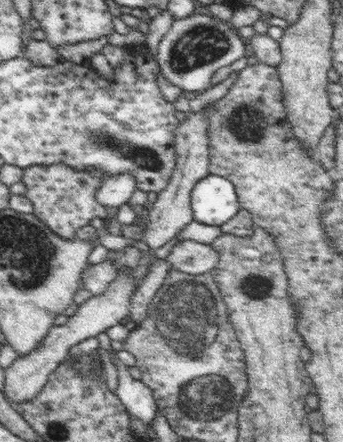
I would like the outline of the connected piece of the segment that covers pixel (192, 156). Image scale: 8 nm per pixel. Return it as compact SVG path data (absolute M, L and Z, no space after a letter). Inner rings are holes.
M204 109L198 112L187 112L187 118L178 124L175 133L176 151L175 170L169 184L157 193L157 199L148 209L149 223L144 232L144 242L149 248L161 248L166 242L181 234L181 230L194 220L190 205L190 194L196 182L209 173L209 137L207 136L207 115Z

